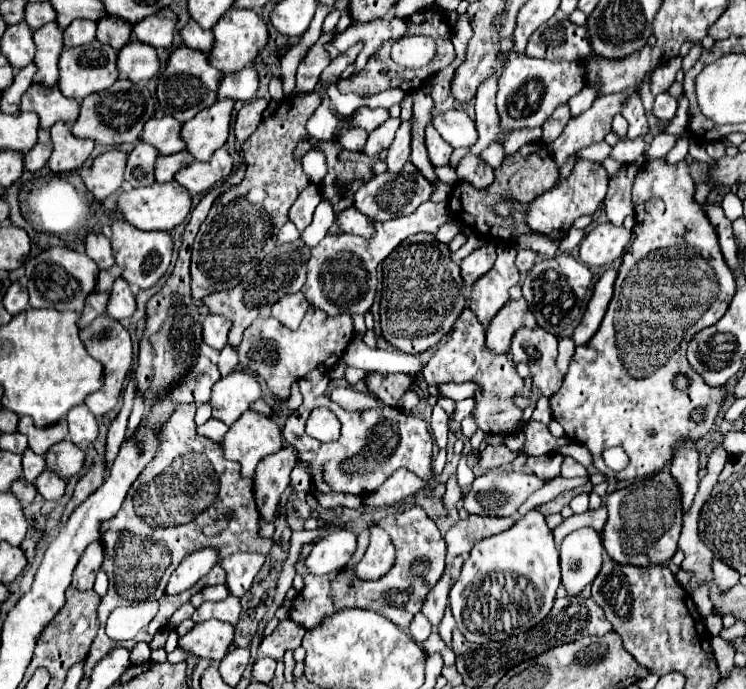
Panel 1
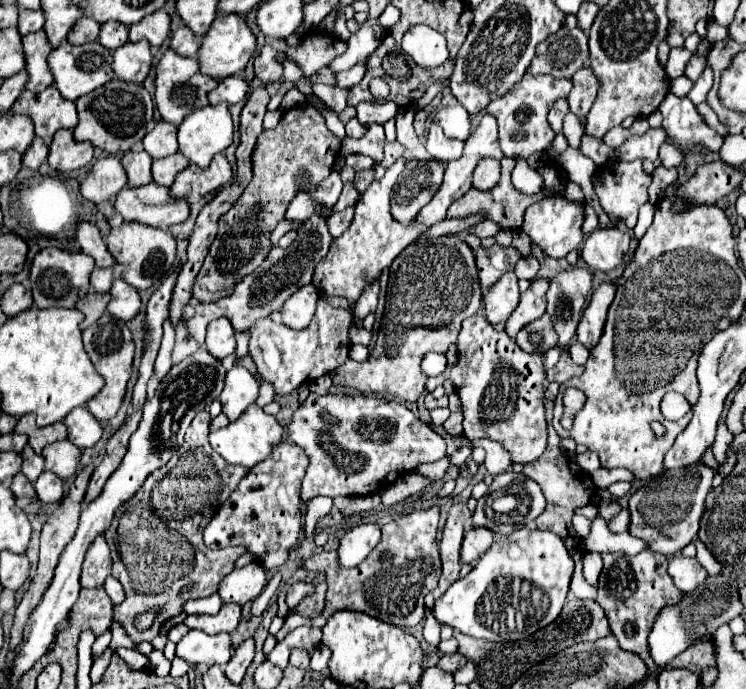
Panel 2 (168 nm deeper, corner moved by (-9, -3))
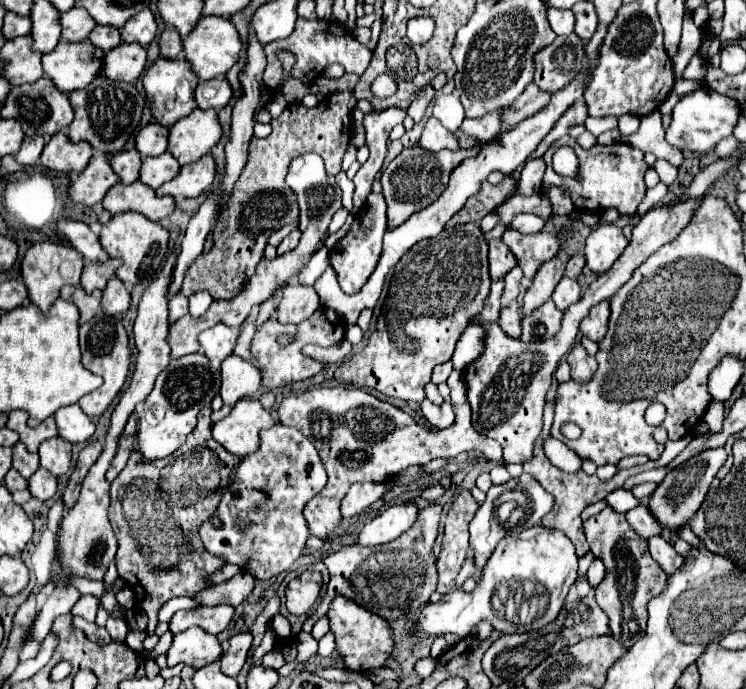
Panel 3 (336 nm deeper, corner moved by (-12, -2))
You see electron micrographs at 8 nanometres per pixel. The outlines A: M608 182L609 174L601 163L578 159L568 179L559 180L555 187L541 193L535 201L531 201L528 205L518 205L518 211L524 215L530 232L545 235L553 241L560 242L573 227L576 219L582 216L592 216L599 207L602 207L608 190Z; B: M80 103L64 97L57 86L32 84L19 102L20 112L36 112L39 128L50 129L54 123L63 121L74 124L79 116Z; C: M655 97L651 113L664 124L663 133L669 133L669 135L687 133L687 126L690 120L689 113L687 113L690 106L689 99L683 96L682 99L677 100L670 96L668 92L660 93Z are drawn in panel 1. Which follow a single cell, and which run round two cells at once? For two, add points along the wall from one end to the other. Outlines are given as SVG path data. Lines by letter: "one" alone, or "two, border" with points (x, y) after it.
A: one
B: one
C: two, border (677, 100), (675, 115), (664, 125)

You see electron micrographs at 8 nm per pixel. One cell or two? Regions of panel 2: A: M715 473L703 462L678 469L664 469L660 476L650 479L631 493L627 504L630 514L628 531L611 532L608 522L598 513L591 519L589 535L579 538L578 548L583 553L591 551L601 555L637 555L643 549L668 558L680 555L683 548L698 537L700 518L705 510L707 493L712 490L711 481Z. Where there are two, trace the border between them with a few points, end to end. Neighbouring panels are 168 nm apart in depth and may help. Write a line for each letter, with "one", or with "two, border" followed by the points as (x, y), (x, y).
A: two, border (627, 532), (641, 539), (645, 543), (646, 548)

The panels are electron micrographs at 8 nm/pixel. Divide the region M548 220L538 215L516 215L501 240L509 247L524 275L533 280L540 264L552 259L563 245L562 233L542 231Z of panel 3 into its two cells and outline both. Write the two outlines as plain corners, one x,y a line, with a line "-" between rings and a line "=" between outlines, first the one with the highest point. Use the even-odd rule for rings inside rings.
522,213
521,215
516,215
509,226
520,233
531,234
542,231
548,222
548,220
538,217
538,215
=
507,226
501,240
509,247
524,275
533,280
540,264
552,259
561,250
563,236
560,232
540,231
523,234

